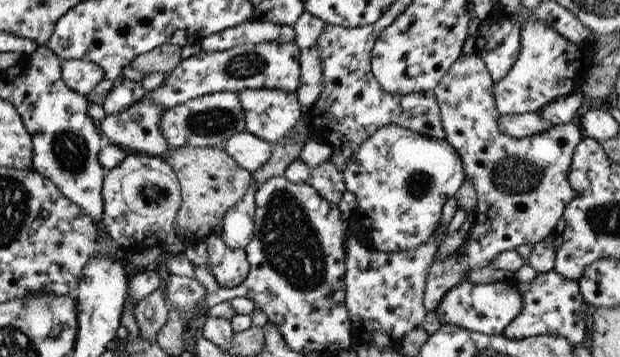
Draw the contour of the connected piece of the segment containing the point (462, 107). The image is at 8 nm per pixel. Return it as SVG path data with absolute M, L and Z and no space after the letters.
M462 54L451 68L448 68L440 83L431 90L438 104L440 122L445 133L444 140L458 153L464 167L464 176L472 183L477 201L472 228L461 246L440 259L436 259L436 255L433 255L432 261L428 263L424 291L422 291L422 304L425 311L436 311L440 298L450 288L457 286L465 278L465 272L468 270L484 268L500 252L515 249L520 245L532 246L542 238L554 234L554 225L560 219L566 203L574 198L574 190L568 184L568 169L572 162L574 148L582 141L578 126L569 122L555 124L543 132L522 139L502 135L496 126L499 112L495 109L494 98L492 98L492 90L490 90L492 84L493 81L479 56Z

